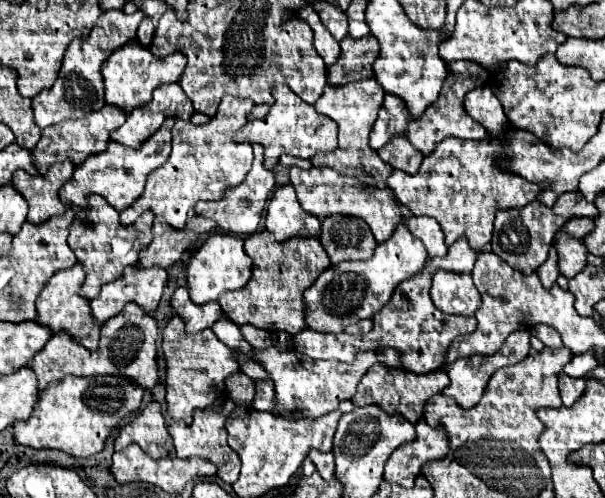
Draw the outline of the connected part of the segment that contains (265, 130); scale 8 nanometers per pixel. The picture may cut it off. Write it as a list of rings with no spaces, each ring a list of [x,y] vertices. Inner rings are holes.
[[[283,83],[275,85],[273,97],[275,97],[275,105],[269,109],[267,117],[261,121],[249,121],[235,135],[235,141],[261,143],[265,147],[265,161],[269,169],[275,167],[275,163],[279,161],[279,155],[283,153],[311,159],[317,153],[331,153],[337,149],[337,125],[331,117],[317,113],[313,105],[305,103],[299,95],[291,93],[291,89]]]

